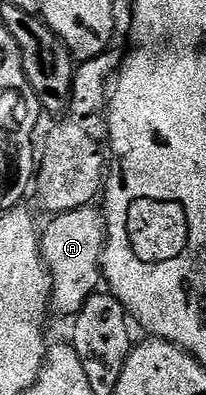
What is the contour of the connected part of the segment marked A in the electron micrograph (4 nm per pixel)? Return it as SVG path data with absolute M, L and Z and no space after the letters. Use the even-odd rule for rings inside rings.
M93 205L81 206L51 217L41 235L42 257L50 271L52 310L57 314L76 316L82 305L103 285L102 249L106 247L106 224Z

